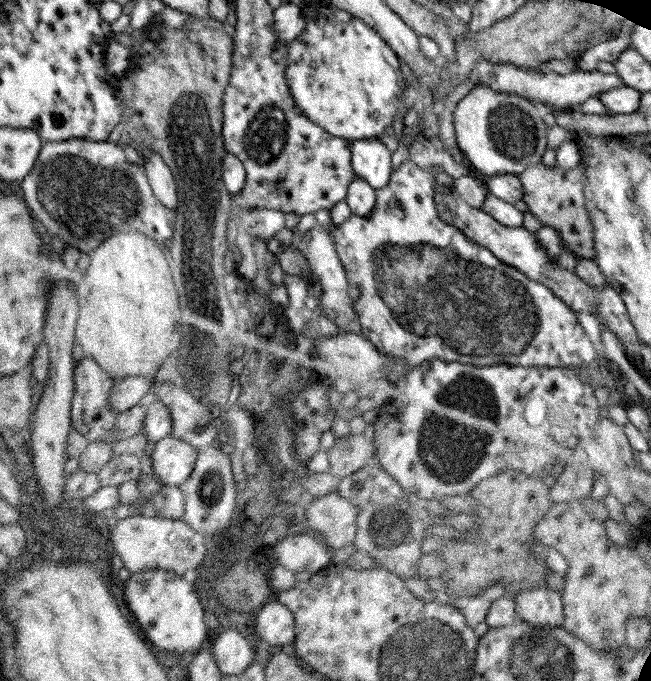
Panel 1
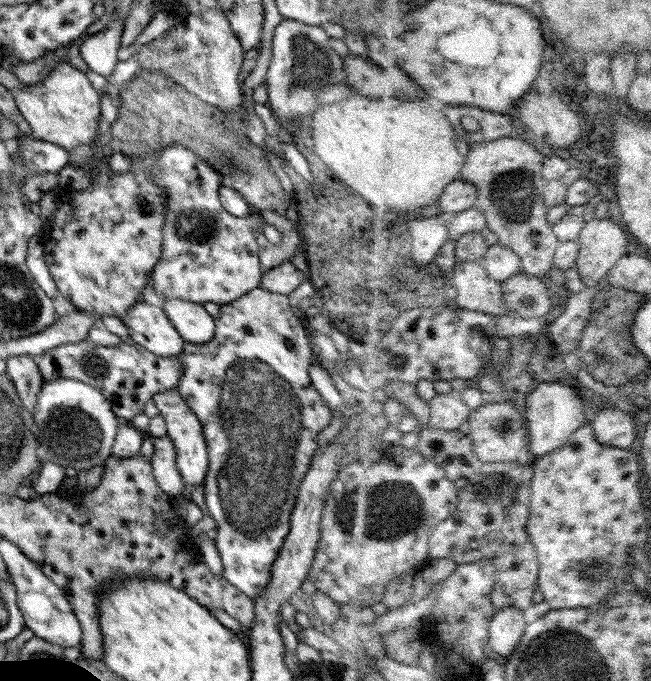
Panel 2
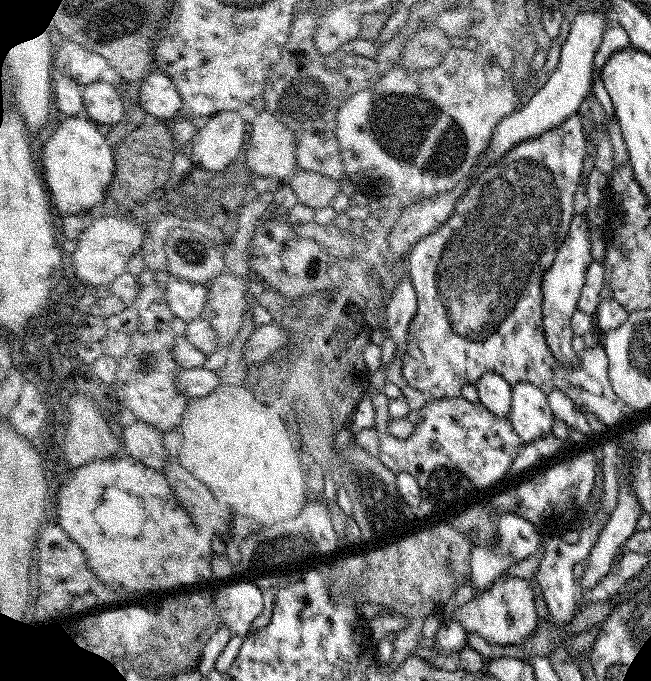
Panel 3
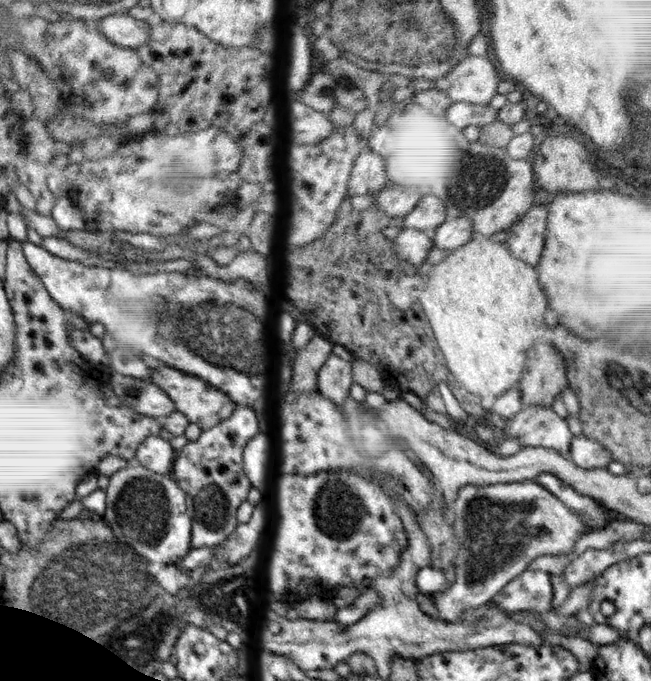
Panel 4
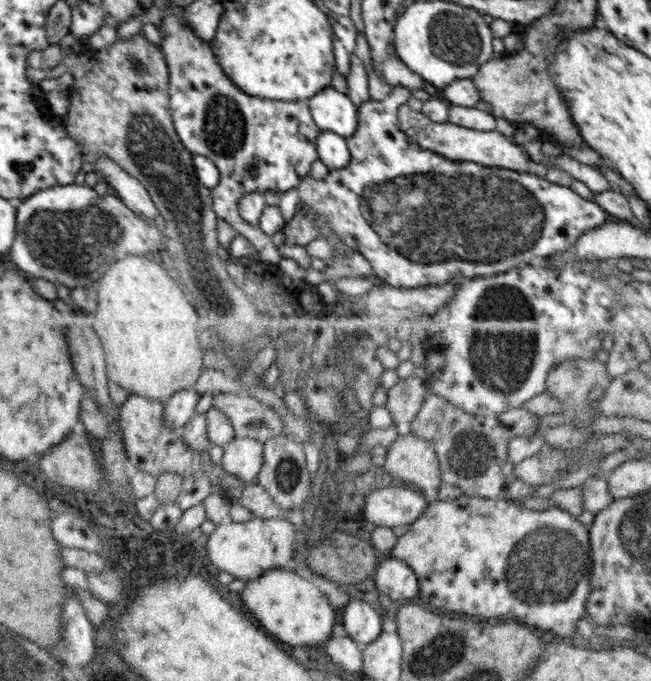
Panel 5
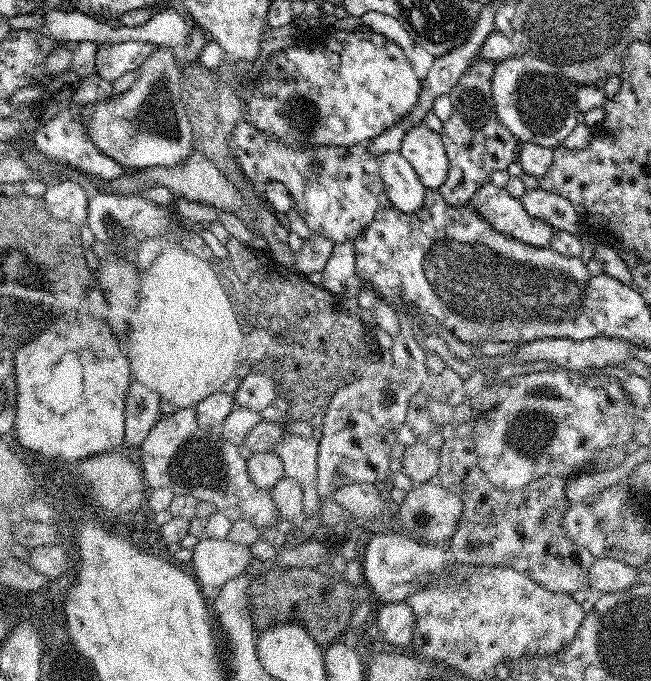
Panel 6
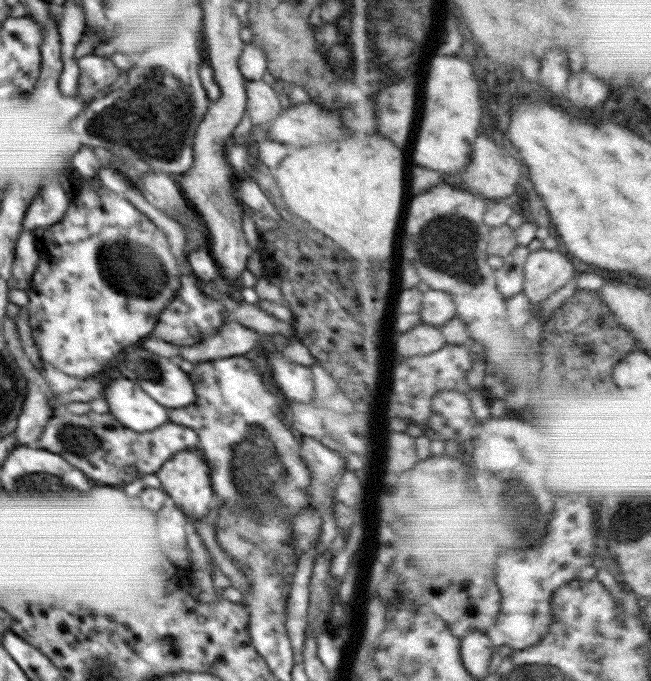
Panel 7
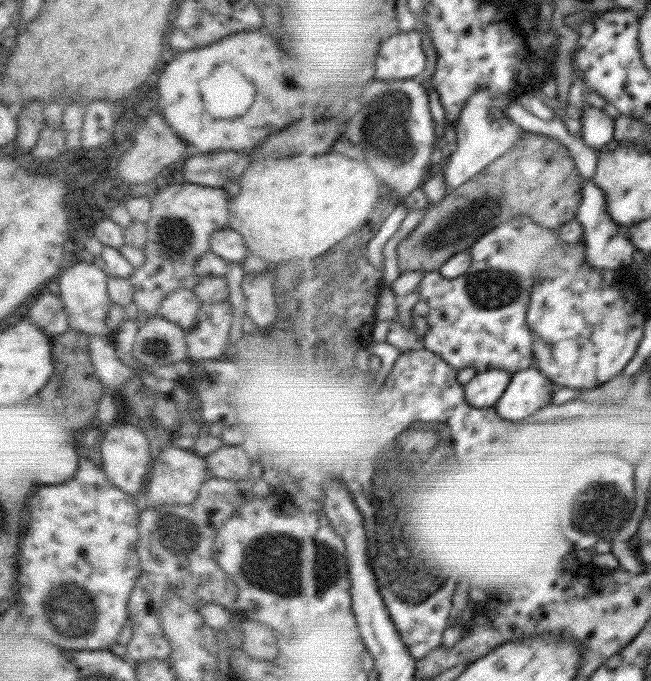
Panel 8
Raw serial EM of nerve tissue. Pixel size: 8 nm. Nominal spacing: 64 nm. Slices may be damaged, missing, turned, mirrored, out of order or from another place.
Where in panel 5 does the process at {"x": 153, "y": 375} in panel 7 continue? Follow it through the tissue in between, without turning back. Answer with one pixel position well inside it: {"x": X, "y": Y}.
{"x": 332, "y": 150}

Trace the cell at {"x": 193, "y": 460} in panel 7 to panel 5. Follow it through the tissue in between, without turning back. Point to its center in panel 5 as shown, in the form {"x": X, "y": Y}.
{"x": 492, "y": 150}

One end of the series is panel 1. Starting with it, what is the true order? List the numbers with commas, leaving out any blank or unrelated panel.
1, 5, 3, 8, 2, 6, 4, 7

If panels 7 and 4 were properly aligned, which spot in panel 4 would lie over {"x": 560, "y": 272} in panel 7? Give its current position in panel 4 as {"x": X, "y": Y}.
{"x": 481, "y": 71}

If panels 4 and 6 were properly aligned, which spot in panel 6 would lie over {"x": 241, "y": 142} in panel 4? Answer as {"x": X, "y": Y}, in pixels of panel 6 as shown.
{"x": 482, "y": 474}

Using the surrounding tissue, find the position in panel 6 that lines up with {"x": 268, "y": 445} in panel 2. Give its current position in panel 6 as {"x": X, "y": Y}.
{"x": 502, "y": 297}

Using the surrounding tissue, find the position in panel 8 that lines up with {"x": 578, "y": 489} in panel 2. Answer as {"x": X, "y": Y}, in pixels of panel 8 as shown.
{"x": 92, "y": 530}

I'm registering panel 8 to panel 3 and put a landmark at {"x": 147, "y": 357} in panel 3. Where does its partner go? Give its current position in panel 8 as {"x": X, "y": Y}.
{"x": 171, "y": 238}

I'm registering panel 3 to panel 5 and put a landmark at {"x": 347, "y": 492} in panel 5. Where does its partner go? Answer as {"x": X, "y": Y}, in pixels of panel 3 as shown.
{"x": 207, "y": 188}

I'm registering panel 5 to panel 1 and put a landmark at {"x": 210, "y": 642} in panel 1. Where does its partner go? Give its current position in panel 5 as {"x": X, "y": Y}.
{"x": 337, "y": 621}

